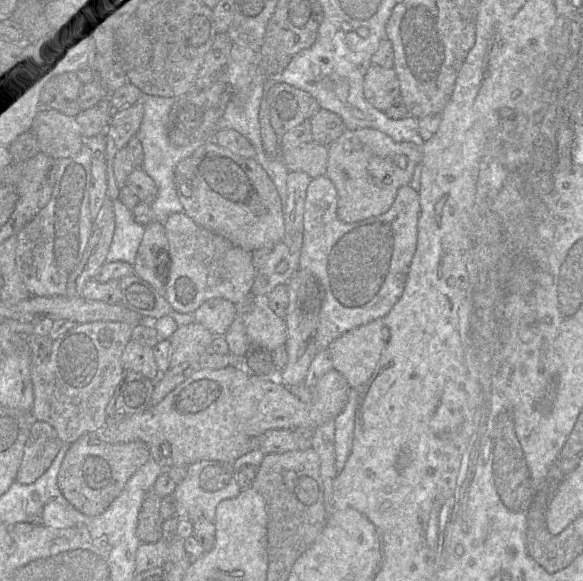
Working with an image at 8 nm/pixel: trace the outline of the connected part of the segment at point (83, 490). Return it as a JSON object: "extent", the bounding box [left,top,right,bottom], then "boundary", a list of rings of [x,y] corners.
{"extent":[57,432,149,517],"boundary":[[[97,432],[87,433],[69,445],[58,473],[57,485],[77,511],[95,517],[108,509],[130,477],[149,459],[149,448],[142,441],[111,444],[101,440]]]}

